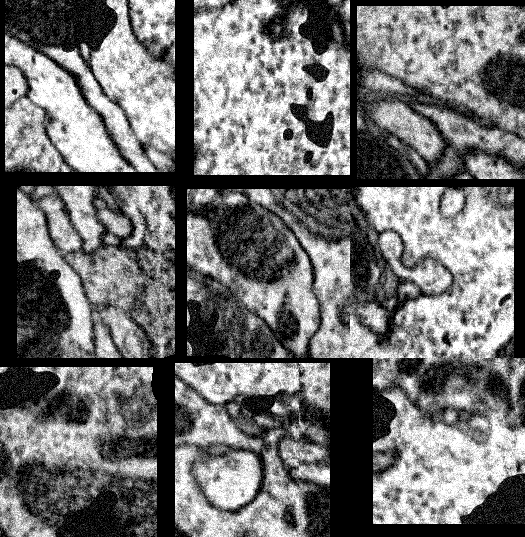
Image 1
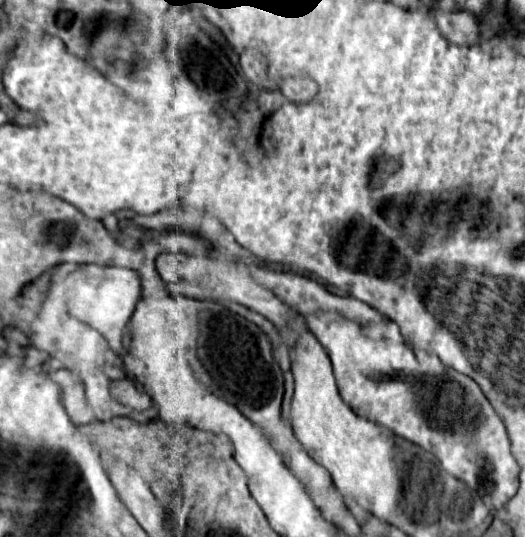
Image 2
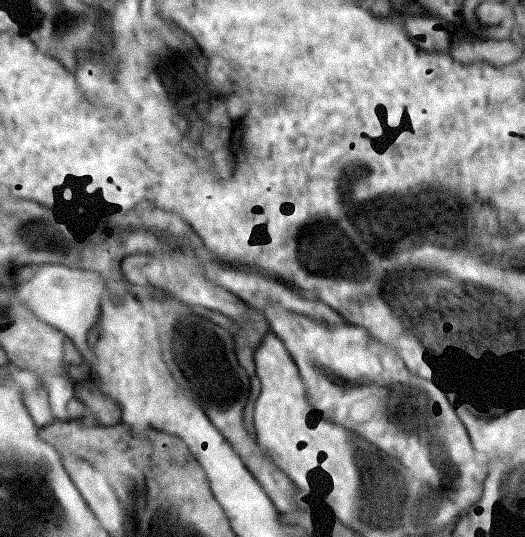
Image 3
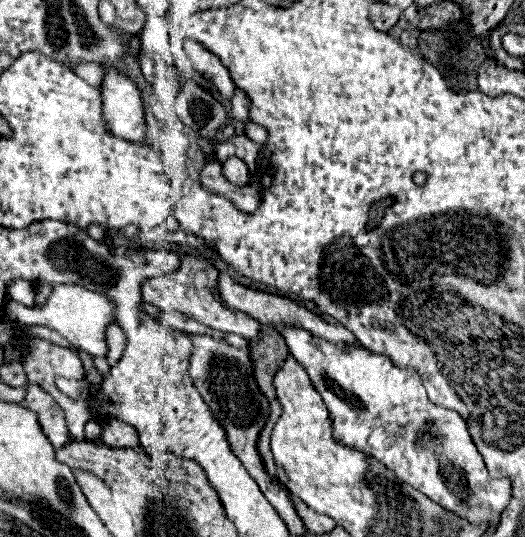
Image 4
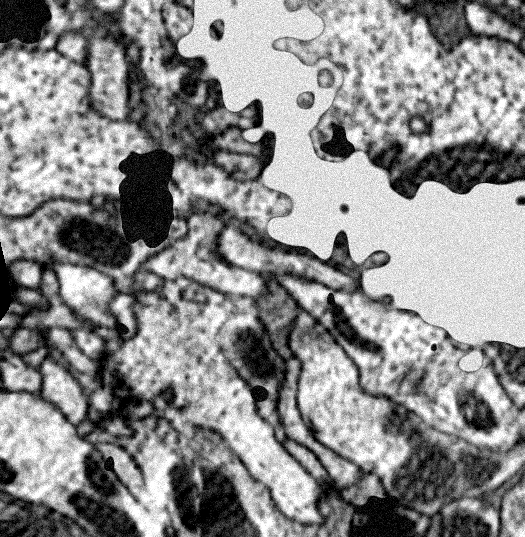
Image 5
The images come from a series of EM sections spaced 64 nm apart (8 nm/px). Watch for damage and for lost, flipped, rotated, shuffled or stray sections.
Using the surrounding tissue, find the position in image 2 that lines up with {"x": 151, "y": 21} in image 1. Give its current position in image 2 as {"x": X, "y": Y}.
{"x": 356, "y": 382}

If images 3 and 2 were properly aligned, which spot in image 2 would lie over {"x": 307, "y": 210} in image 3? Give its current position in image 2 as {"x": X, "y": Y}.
{"x": 339, "y": 206}

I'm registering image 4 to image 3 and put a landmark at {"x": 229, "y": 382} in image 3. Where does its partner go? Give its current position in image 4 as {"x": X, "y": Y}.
{"x": 249, "y": 406}

